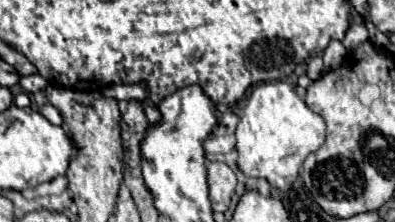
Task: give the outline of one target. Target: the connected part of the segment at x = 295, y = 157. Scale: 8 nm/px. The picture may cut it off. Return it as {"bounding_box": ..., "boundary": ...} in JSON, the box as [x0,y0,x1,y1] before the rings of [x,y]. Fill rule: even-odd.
{"bounding_box":[237,81,325,191],"boundary":[[[285,81],[263,83],[251,91],[237,125],[237,165],[249,177],[265,177],[273,187],[285,191],[293,185],[305,157],[325,141],[325,121],[313,113]]]}

